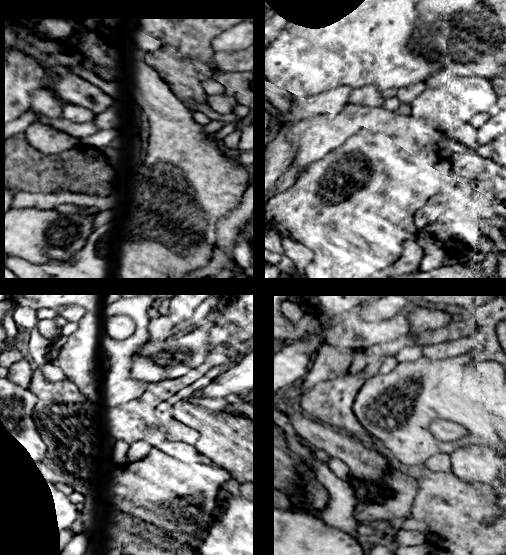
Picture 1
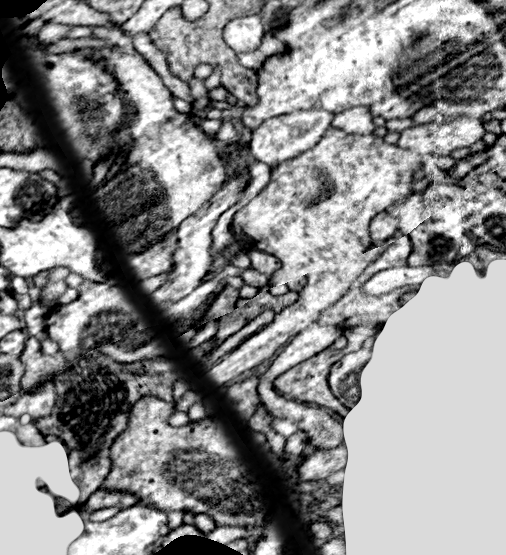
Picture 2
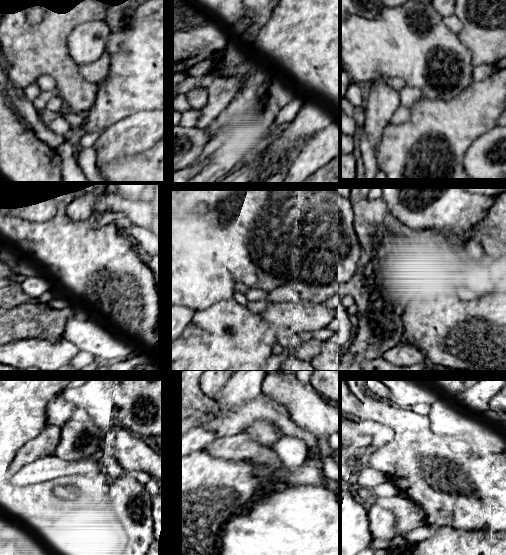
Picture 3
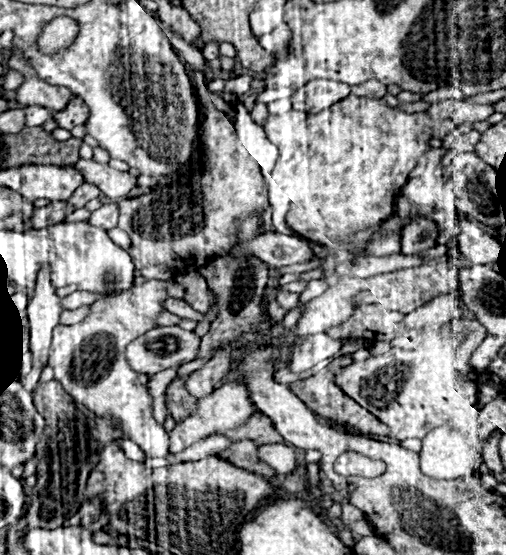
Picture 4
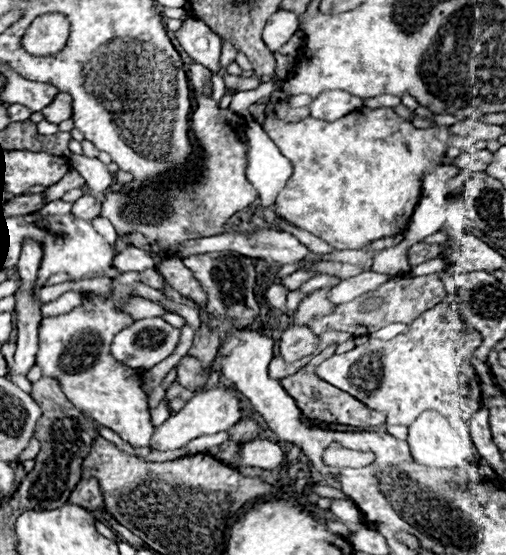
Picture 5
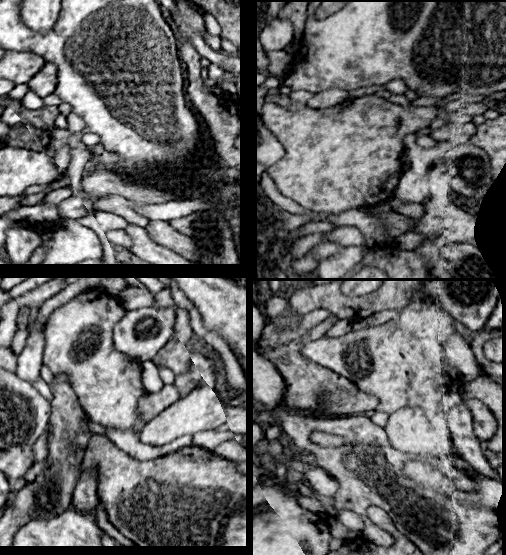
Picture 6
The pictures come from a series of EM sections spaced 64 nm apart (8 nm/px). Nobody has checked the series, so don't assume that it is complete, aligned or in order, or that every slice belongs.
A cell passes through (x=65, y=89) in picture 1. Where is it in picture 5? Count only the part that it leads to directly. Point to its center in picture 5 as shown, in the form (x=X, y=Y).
(x=19, y=92)

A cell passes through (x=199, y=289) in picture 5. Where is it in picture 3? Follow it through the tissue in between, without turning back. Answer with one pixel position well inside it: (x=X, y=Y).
(x=199, y=97)

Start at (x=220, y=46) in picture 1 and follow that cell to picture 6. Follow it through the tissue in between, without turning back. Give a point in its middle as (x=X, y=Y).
(x=278, y=35)

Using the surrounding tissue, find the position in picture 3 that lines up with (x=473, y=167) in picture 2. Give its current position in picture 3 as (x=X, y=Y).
(x=325, y=349)

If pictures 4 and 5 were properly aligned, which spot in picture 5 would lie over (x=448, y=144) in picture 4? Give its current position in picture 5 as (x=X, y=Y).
(x=462, y=165)

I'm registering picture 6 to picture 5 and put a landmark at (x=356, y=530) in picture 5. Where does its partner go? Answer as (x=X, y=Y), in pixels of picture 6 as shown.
(x=337, y=506)

